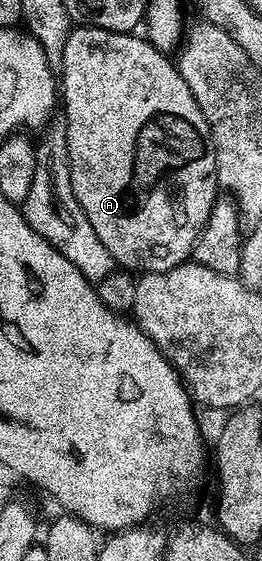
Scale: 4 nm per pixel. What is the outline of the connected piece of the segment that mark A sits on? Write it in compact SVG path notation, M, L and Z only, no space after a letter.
M73 26L66 38L65 51L58 64L58 83L62 88L62 122L66 129L68 142L68 160L70 161L70 185L74 185L74 197L78 197L78 205L82 205L82 213L94 225L94 233L98 233L98 241L106 245L113 260L121 268L132 273L147 273L150 271L165 271L174 269L179 263L189 262L192 246L198 241L202 229L212 212L218 198L216 180L215 149L212 147L210 129L206 117L202 115L198 103L194 99L190 86L186 85L177 64L165 52L160 51L147 38L136 33L122 31L107 31L97 27Z

